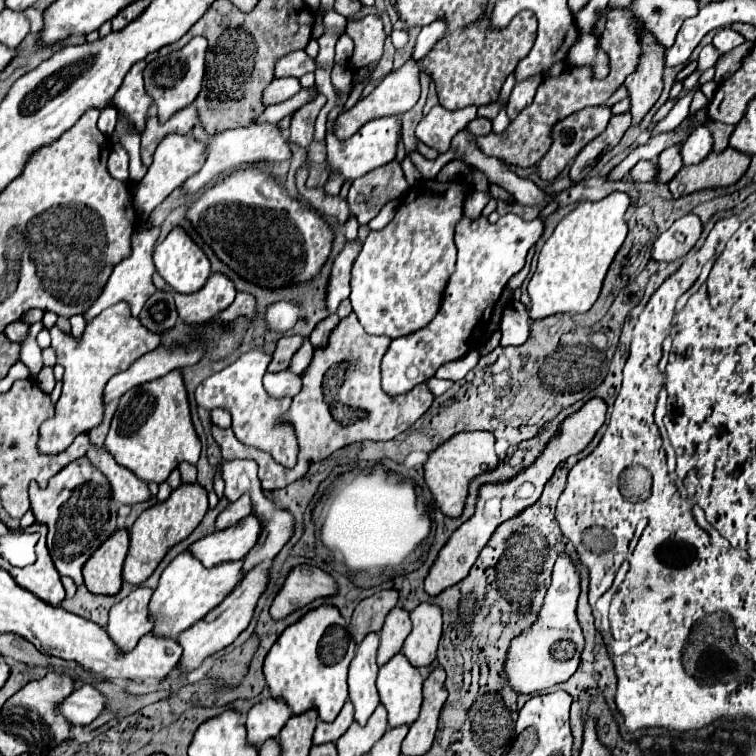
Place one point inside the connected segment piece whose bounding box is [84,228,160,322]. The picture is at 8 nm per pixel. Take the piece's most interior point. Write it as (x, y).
(131, 281)

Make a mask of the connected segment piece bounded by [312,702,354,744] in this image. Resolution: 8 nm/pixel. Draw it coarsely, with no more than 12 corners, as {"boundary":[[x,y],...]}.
{"boundary":[[344,704],[330,724],[318,722],[312,744],[336,742],[354,722],[354,706]]}

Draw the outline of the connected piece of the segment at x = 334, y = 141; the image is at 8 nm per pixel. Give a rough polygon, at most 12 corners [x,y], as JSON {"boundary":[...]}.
{"boundary":[[400,116],[338,140],[326,122],[328,164],[356,180],[394,160]]}

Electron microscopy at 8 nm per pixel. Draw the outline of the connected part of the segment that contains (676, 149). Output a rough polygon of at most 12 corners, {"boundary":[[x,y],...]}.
{"boundary":[[680,144],[658,158],[658,182],[670,182],[682,168]]}

